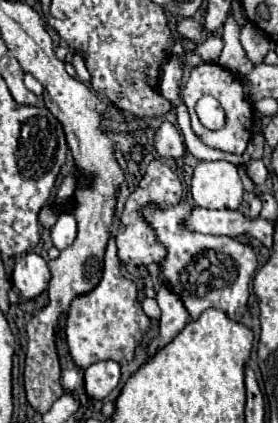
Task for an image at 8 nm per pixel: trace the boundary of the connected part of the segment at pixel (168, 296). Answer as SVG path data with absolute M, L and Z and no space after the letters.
M162 283L156 301L162 309L162 317L160 317L160 333L158 337L148 345L148 355L152 357L160 347L164 347L170 339L174 339L184 325L188 323L188 311L184 307L184 303L180 301L180 297L170 289L170 285Z

